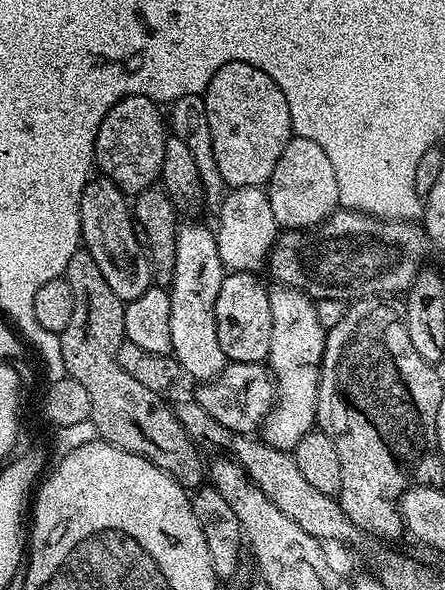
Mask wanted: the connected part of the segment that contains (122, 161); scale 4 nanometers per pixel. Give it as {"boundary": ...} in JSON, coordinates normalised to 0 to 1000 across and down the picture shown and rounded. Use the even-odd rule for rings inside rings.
{"boundary":[[[299,161],[265,171],[227,202],[227,215],[213,231],[213,280],[234,302],[252,307],[283,331],[310,331],[360,305],[380,225],[371,217],[369,193],[357,193],[357,185],[360,180],[330,164]]]}

